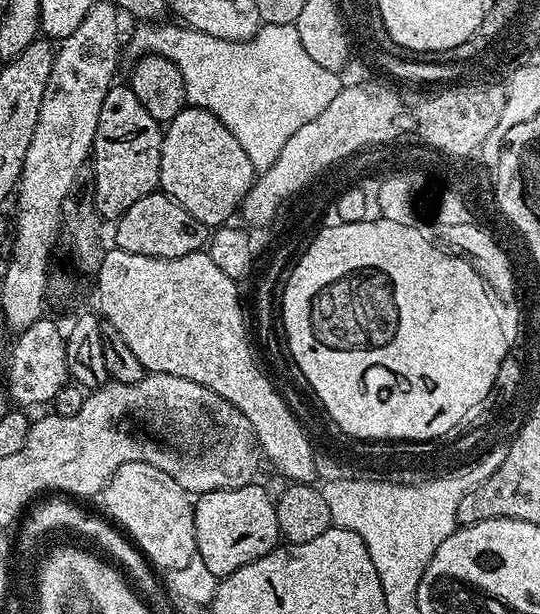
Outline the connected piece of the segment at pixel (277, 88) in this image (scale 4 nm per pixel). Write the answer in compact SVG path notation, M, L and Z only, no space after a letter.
M144 21L139 24L140 28L132 35L135 54L137 56L161 55L174 61L174 65L178 65L178 70L182 72L182 81L186 81L188 103L193 107L204 107L210 113L214 113L214 117L218 117L218 121L222 121L222 125L226 125L226 129L234 133L235 140L238 141L238 145L242 145L246 157L250 157L250 165L258 173L270 169L278 153L282 153L282 145L286 145L286 141L290 141L290 137L302 125L306 125L306 121L322 113L322 109L326 109L326 105L330 105L330 101L334 101L334 97L340 92L342 79L333 71L328 75L332 83L324 87L324 95L304 95L304 99L300 99L300 95L288 95L288 67L316 67L317 65L316 62L310 61L305 47L302 46L295 23L286 25L264 23L252 39L238 41L214 37L176 21L166 22Z

